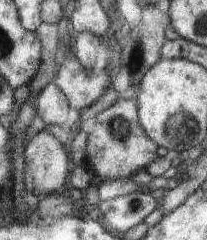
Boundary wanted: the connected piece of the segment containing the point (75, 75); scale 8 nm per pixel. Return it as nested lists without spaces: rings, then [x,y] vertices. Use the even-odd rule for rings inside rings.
[[[70,44],[66,46],[62,64],[58,67],[53,82],[66,95],[70,107],[82,111],[111,87],[110,69],[106,67],[97,74],[92,70],[86,71],[80,65],[74,47],[72,48]]]

